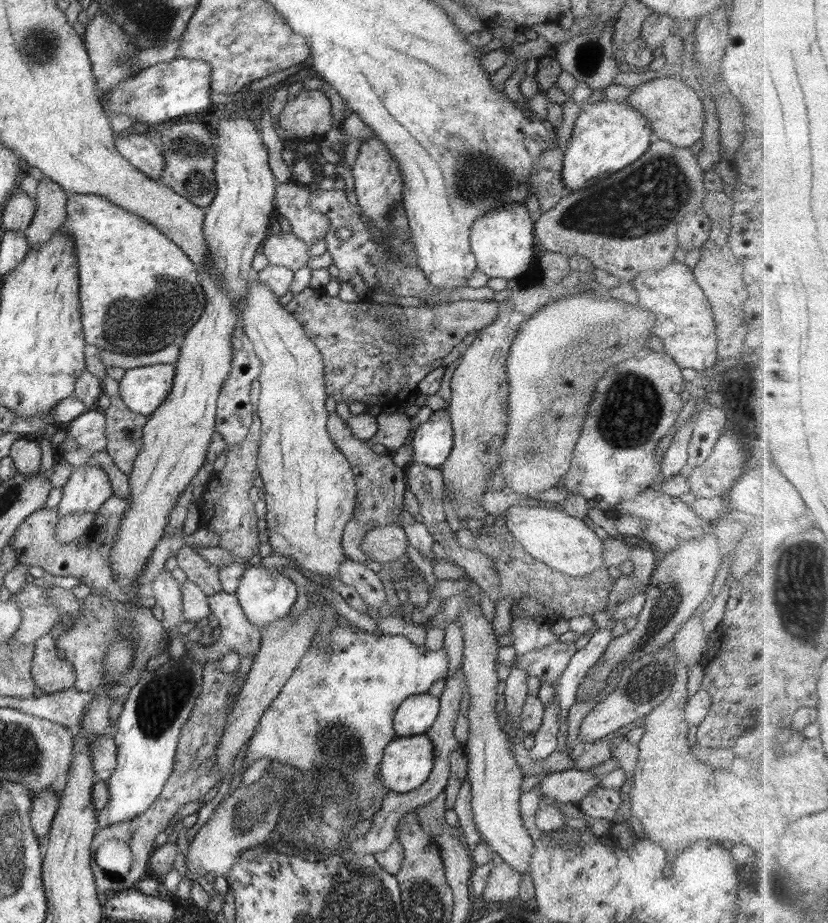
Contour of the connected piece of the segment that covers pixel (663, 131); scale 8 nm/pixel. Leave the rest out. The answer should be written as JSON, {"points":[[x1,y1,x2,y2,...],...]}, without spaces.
{"points":[[658,76,647,78,627,97,627,104,648,121,655,138,671,142,677,147,690,147,702,138,704,128,704,103,694,89,681,80]]}

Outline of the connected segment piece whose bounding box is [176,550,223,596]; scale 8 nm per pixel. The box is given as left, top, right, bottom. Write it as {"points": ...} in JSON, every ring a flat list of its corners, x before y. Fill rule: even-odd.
{"points":[[192,550,178,552,176,556,178,567,185,572,187,580,199,586,208,596,223,591,219,579,219,566,206,562]]}

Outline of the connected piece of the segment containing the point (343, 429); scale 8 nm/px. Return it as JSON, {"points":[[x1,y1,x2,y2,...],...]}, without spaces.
{"points":[[330,413,327,429,340,452,349,460,358,485,358,504,354,508,353,518,362,524,375,524,376,527,398,525,400,513,403,510,403,496,407,491,404,468,400,468,390,456,390,453,376,454,366,440,356,438,351,428,338,415]]}

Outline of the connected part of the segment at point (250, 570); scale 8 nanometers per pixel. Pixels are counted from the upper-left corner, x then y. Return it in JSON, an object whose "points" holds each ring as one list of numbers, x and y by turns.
{"points":[[258,563,248,566,235,592,246,618,259,629,288,615,299,593,298,586,278,570]]}

